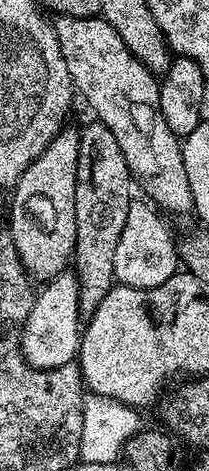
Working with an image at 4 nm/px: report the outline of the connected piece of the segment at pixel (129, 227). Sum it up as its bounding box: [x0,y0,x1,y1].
[113,201,181,289]

